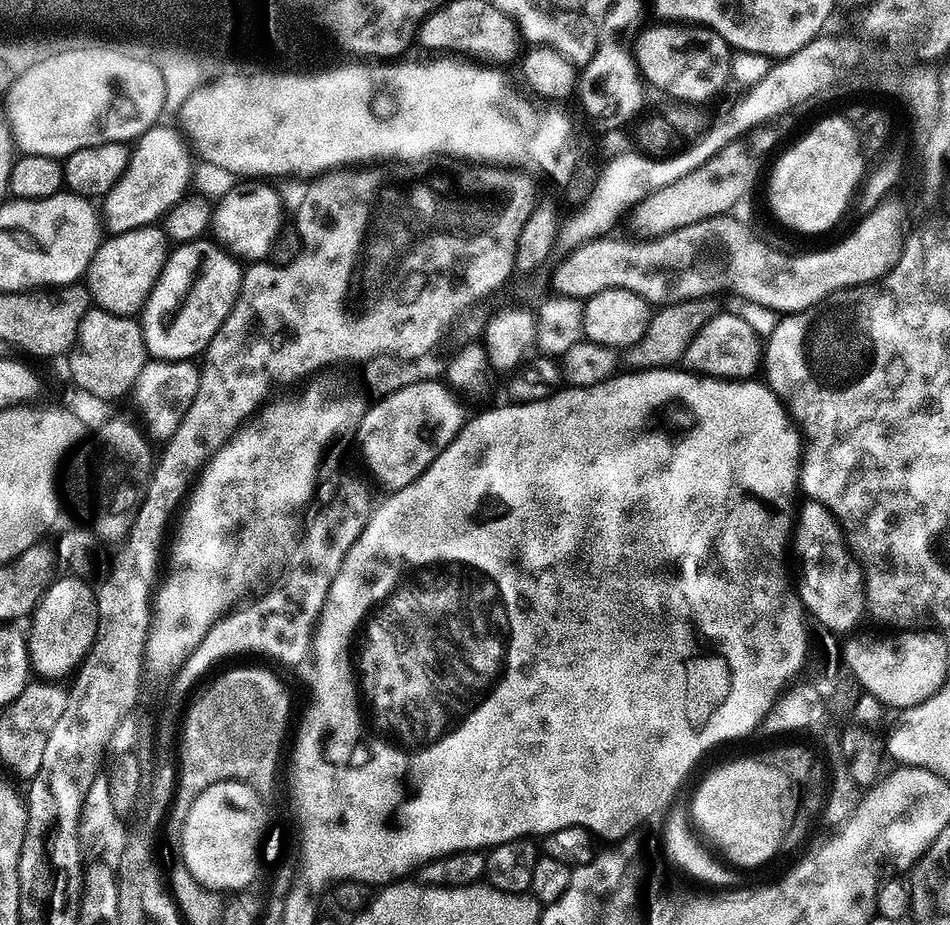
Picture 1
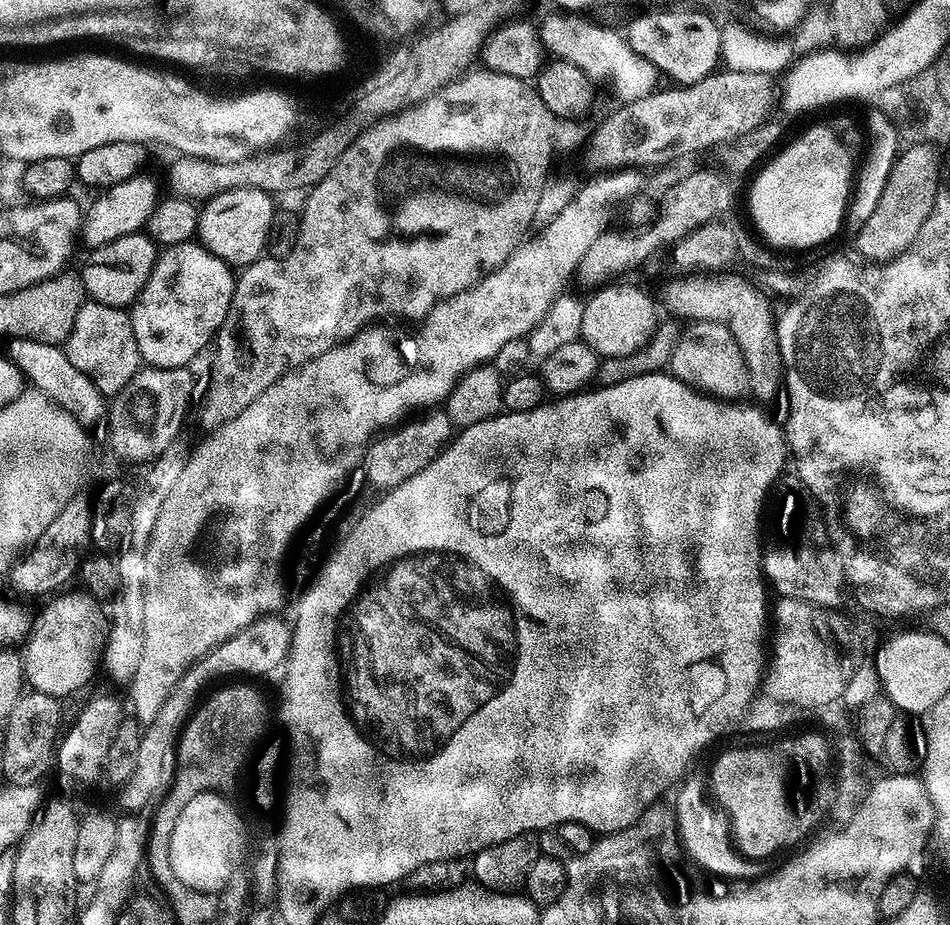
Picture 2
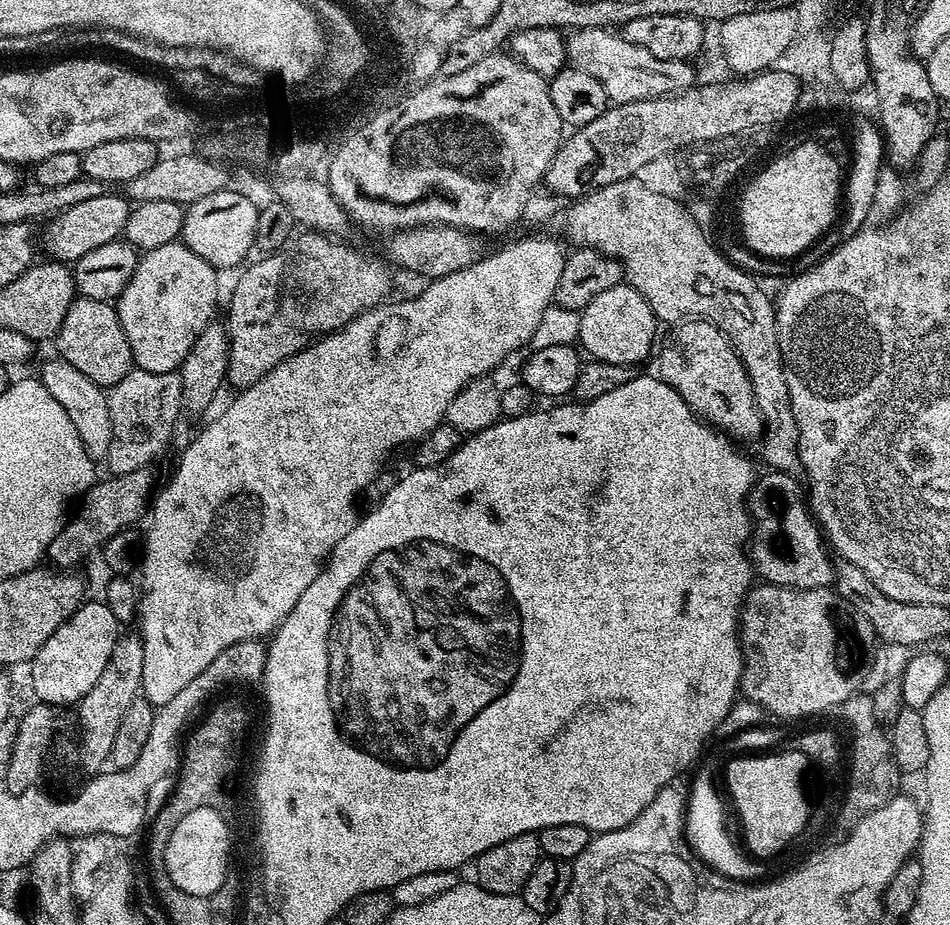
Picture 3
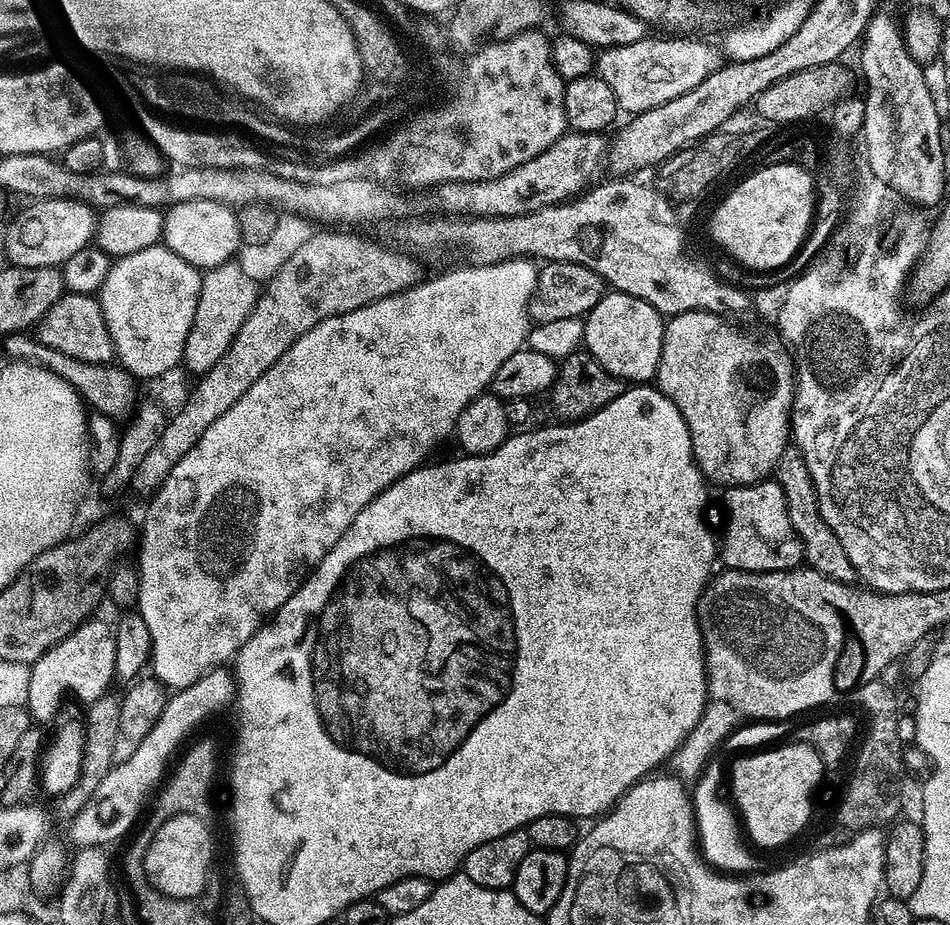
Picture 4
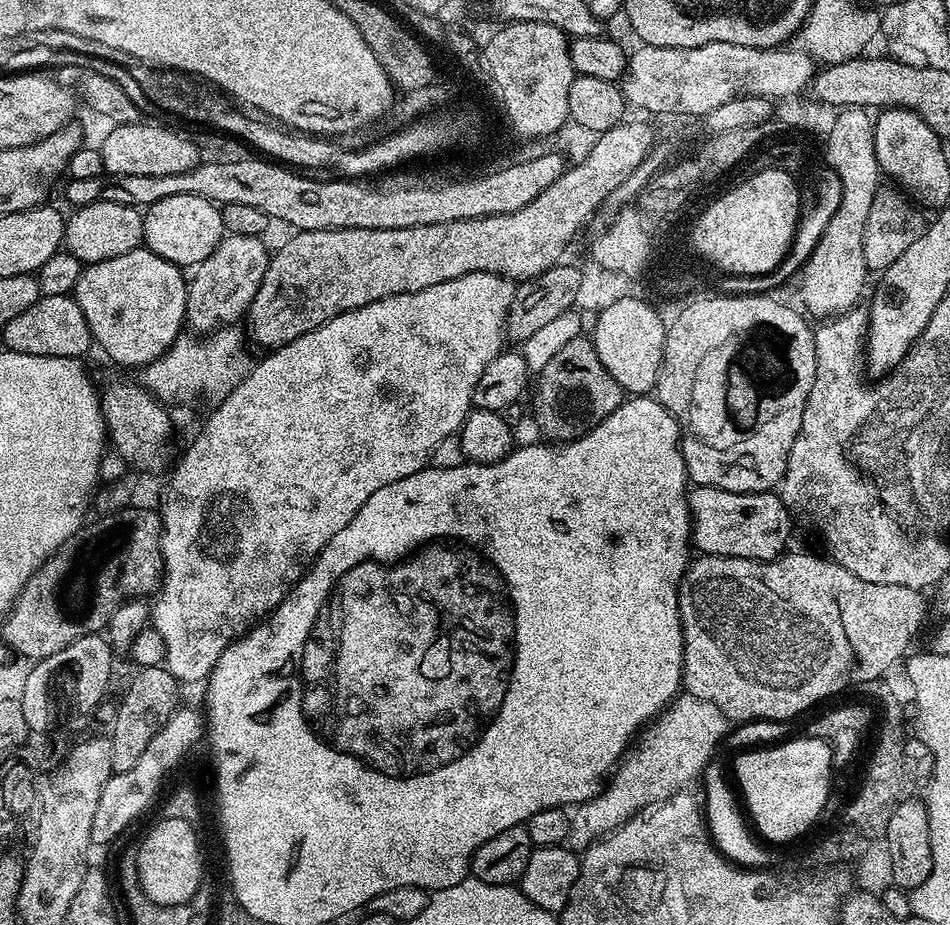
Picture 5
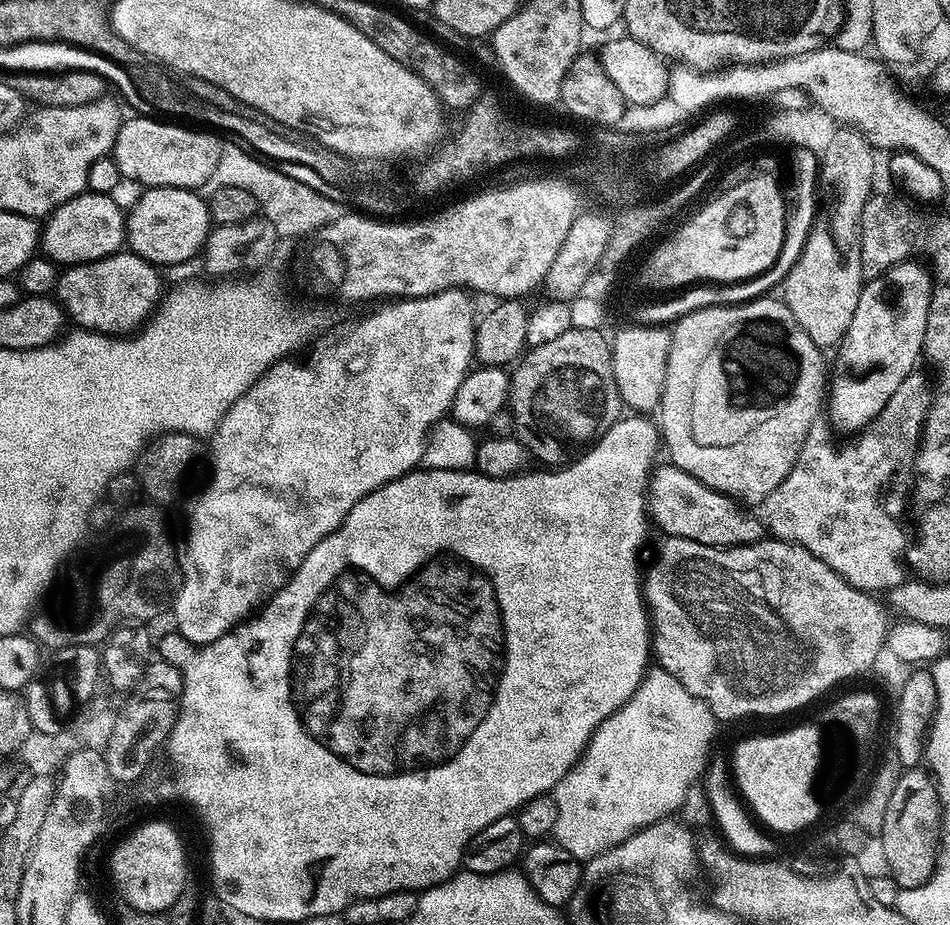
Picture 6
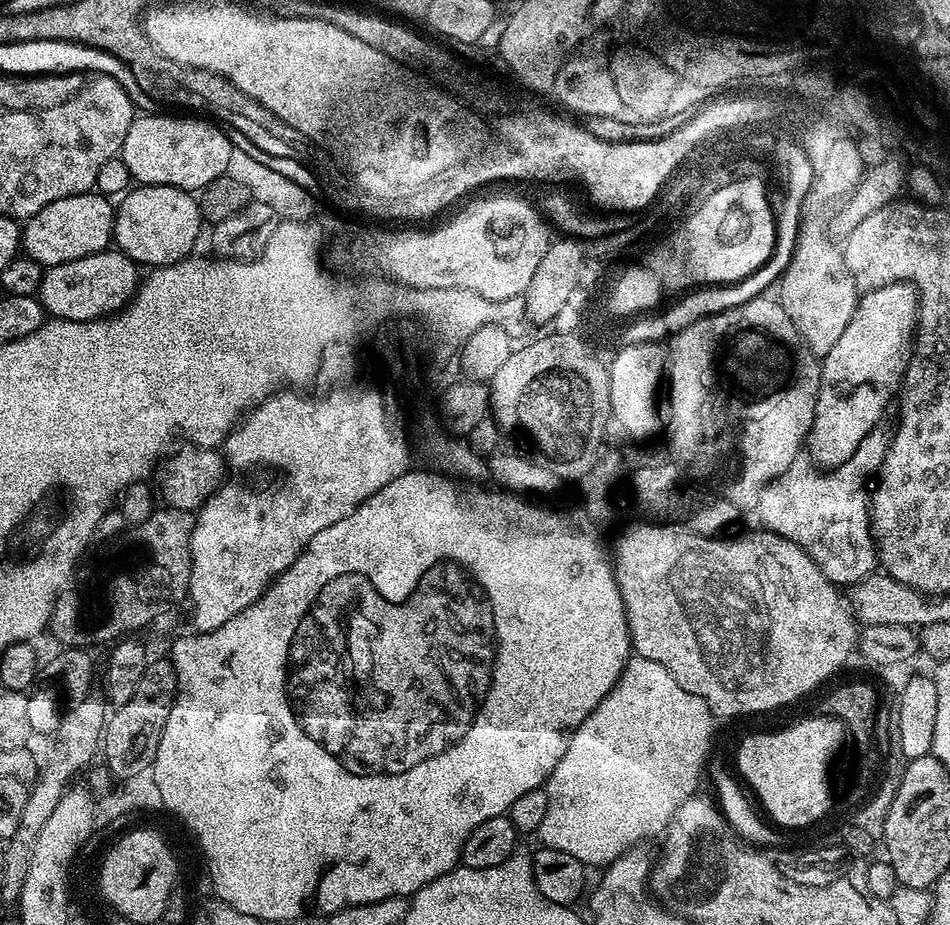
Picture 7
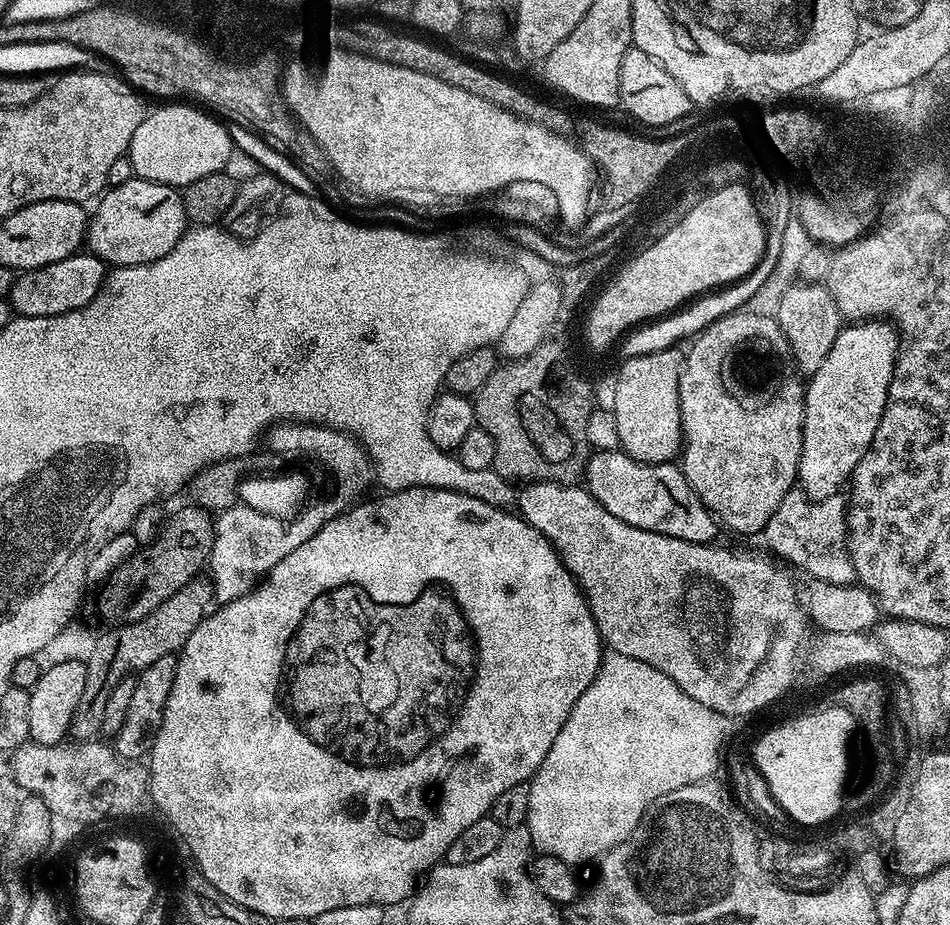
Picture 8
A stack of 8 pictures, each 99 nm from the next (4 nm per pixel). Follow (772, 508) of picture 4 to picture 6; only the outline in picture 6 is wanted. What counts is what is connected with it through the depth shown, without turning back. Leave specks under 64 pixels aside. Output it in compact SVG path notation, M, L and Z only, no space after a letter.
M665 463L665 468L659 467L652 475L650 481L650 516L668 536L681 536L706 546L715 548L737 548L740 544L756 544L765 539L766 524L759 515L751 512L751 507L745 506L741 501L727 496L725 492L715 492L710 486L698 482L690 474L686 474L675 464Z

